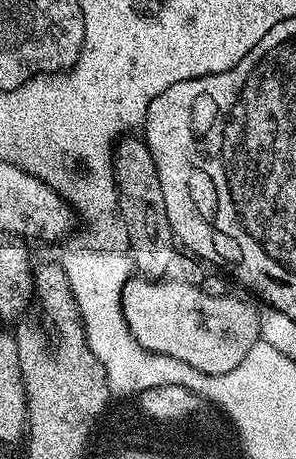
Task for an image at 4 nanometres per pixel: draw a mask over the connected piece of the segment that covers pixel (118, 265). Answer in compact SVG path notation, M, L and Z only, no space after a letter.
M69 250L59 258L60 266L67 274L72 296L79 306L85 337L91 340L95 354L105 362L111 376L111 386L117 392L131 392L155 384L185 384L185 372L197 372L194 367L170 356L146 351L130 333L122 312L122 294L135 269L130 255L121 252Z

